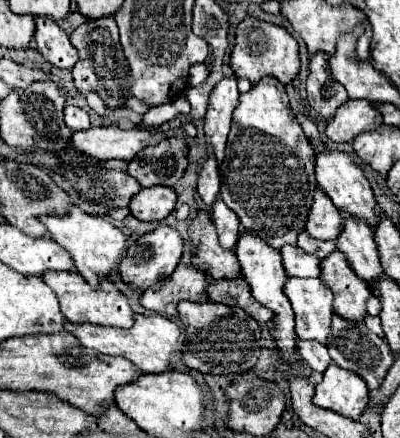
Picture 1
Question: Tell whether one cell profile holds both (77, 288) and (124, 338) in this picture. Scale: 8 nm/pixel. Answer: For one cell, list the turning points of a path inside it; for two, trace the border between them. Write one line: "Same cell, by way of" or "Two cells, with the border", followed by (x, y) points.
Two cells, with the border (66, 321), (73, 325), (91, 324), (100, 325), (101, 327), (130, 329), (135, 324), (134, 314)

